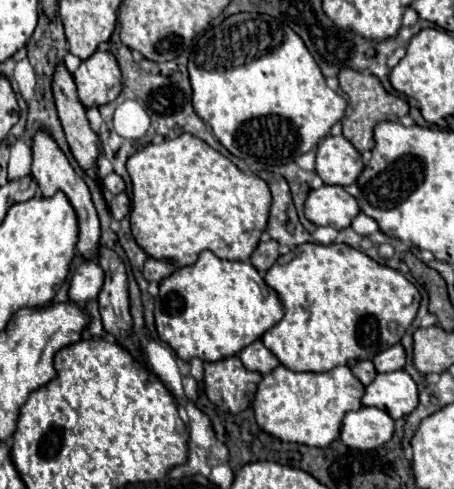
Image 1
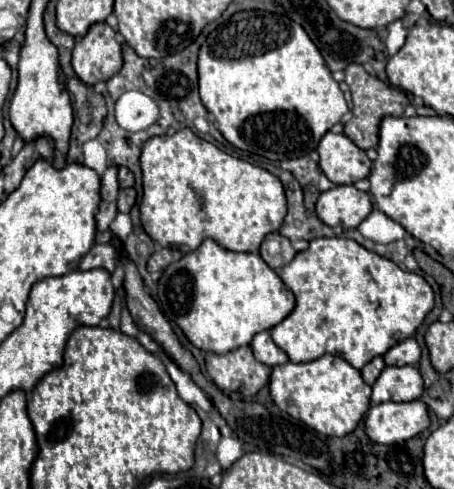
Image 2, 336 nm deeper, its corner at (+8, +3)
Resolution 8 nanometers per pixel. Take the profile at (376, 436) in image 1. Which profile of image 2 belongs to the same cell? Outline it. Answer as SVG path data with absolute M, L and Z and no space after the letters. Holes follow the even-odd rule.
M382 402L368 408L364 416L364 432L378 444L400 444L410 440L430 424L428 408L414 402Z

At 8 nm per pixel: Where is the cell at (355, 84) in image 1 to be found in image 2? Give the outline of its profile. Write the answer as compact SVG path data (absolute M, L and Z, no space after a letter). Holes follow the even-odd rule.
M348 64L344 74L346 74L346 84L350 88L350 94L352 94L352 110L350 110L352 114L350 114L350 120L344 122L344 134L362 150L376 148L380 120L390 114L396 114L396 118L402 116L404 108L408 106L408 98L402 90L380 82L376 76L370 76L360 64Z

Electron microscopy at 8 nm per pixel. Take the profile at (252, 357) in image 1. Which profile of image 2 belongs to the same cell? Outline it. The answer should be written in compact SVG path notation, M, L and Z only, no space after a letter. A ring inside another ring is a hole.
M258 332L254 338L252 338L252 352L254 352L254 358L266 366L278 366L278 364L286 364L288 362L288 356L272 342L270 338L270 332Z

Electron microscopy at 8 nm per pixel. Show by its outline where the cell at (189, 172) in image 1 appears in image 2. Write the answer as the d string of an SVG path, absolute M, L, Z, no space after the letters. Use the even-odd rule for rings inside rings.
M182 128L172 136L154 136L150 138L140 154L142 168L142 202L140 202L140 220L144 232L168 248L186 248L188 252L196 250L202 240L210 238L218 246L232 252L252 252L260 250L260 244L266 234L276 232L284 220L286 196L282 182L266 172L264 168L252 166L244 160L238 160L214 144L196 136L190 128Z

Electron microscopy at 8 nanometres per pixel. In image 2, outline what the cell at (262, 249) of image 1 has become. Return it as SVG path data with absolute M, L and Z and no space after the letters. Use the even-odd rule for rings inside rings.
M278 232L268 234L266 240L260 246L260 256L262 260L274 270L278 272L282 266L286 266L292 258L294 258L294 248L290 246L288 238L282 238Z

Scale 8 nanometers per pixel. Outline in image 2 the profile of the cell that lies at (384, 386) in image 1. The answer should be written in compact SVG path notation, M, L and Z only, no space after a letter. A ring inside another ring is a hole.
M386 366L372 386L372 404L380 404L380 402L388 402L388 400L412 402L412 400L418 400L422 396L422 390L424 390L422 376L420 376L416 366Z

